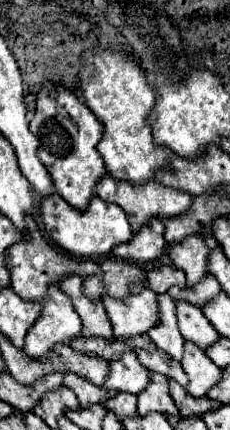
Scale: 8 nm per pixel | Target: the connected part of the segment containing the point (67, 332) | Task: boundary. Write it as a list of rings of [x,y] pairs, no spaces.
[[[50,285],[42,301],[42,317],[30,327],[24,341],[24,353],[32,359],[46,357],[56,343],[70,343],[72,337],[82,335],[82,323],[70,299],[58,285]]]

